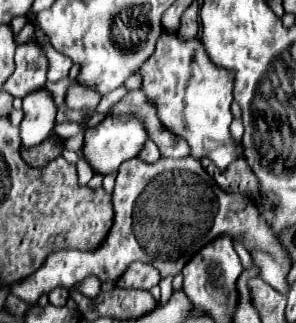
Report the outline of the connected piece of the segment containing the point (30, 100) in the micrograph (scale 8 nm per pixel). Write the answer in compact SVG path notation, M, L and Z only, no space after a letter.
M40 89L36 93L30 93L24 97L24 119L20 123L20 141L22 147L30 149L40 145L50 133L56 117L56 107L52 101L52 95L46 89Z

